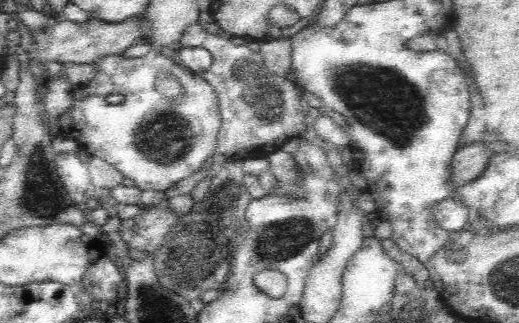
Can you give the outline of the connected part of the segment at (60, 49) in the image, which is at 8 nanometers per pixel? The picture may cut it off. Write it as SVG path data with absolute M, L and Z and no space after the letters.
M133 17L123 22L105 22L99 19L89 18L85 22L71 22L65 19L65 22L57 22L53 26L53 34L47 36L41 32L37 38L33 39L33 50L31 60L42 64L46 68L48 62L59 62L71 64L95 64L102 58L111 55L122 55L125 50L134 45L137 39L141 39L141 26L139 25L142 18Z

